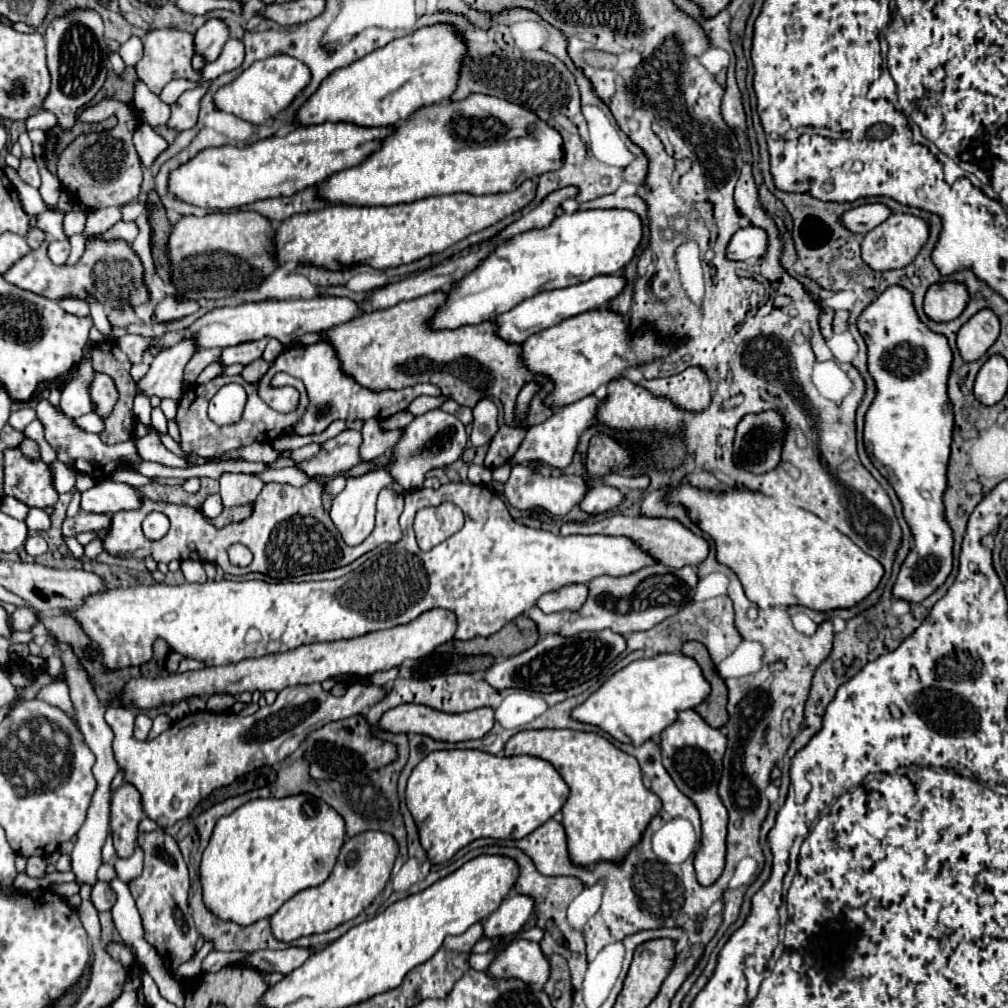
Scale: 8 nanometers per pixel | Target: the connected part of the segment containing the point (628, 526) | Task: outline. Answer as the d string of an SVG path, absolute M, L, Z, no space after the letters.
M611 515L599 523L591 525L577 525L577 523L563 523L561 525L561 535L573 535L573 533L603 533L603 535L625 535L631 537L635 543L641 545L647 553L651 553L659 563L669 565L673 569L691 565L697 567L707 559L709 553L709 543L703 537L693 535L687 527L683 527L677 519L667 519L667 517L627 517L627 515Z

